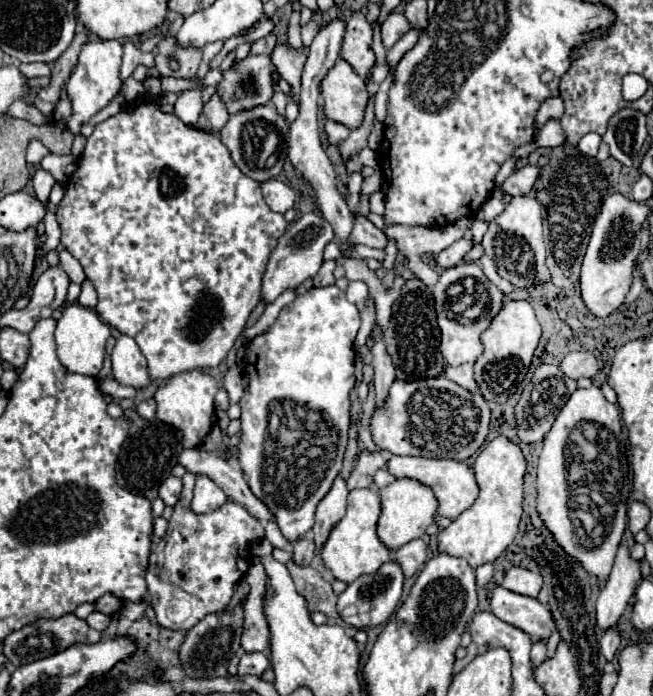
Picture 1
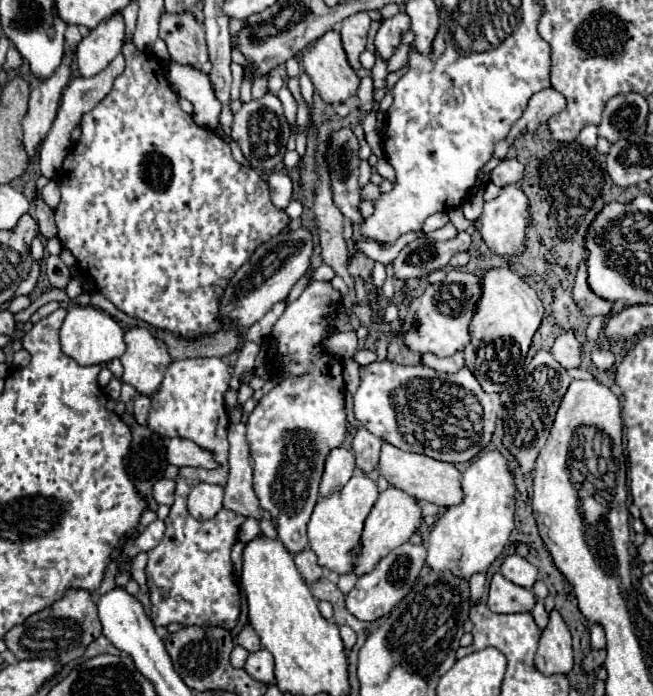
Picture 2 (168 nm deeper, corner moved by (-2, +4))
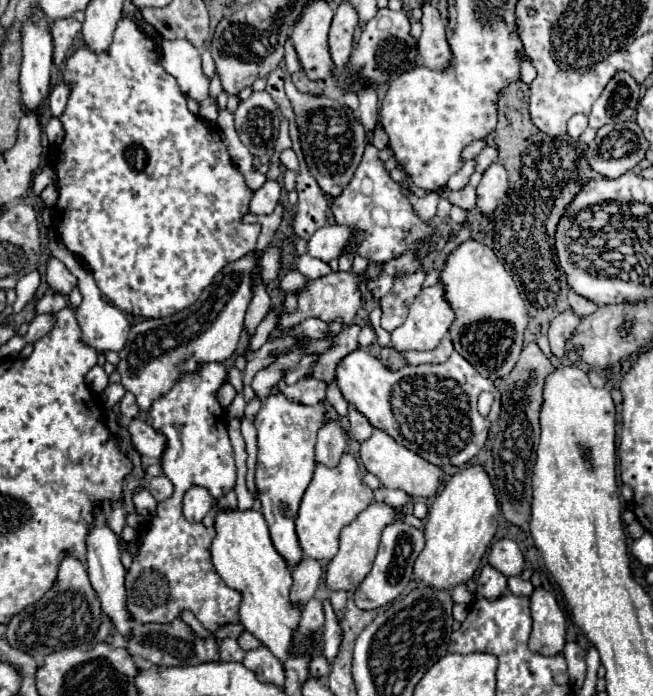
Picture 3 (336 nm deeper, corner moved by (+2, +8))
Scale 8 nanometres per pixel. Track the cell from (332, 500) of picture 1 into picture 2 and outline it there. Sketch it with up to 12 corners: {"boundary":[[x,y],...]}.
{"boundary":[[332,448],[324,462],[320,496],[340,492],[356,468],[354,454]]}

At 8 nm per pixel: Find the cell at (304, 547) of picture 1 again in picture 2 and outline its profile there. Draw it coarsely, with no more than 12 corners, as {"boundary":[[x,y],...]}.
{"boundary":[[312,550],[294,556],[306,584],[320,580],[324,570]]}

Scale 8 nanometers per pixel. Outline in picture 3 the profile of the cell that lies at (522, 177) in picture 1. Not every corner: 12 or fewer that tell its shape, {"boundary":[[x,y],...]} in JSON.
{"boundary":[[484,148],[476,158],[476,170],[482,174],[498,160],[496,148]]}

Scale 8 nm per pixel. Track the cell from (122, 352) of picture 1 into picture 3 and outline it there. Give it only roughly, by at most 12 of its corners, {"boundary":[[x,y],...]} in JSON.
{"boundary":[[282,248],[222,268],[184,312],[142,320],[120,352],[140,412],[186,362],[234,354],[254,274],[280,276]]}

